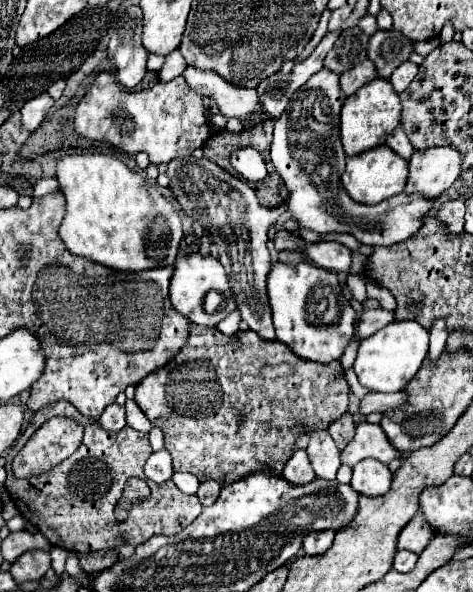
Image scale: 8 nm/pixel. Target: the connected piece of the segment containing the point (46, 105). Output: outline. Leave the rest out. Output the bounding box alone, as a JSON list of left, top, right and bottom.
[22,92,54,130]

